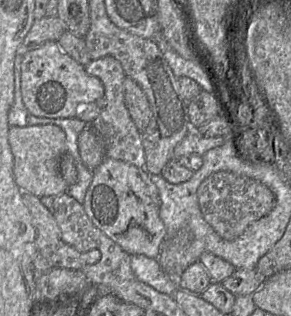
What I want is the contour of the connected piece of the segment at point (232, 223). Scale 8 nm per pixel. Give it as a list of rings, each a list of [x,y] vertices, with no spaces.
[[[227,171],[208,176],[198,187],[197,198],[204,219],[225,240],[239,237],[251,223],[267,215],[275,205],[275,197],[267,186]]]

